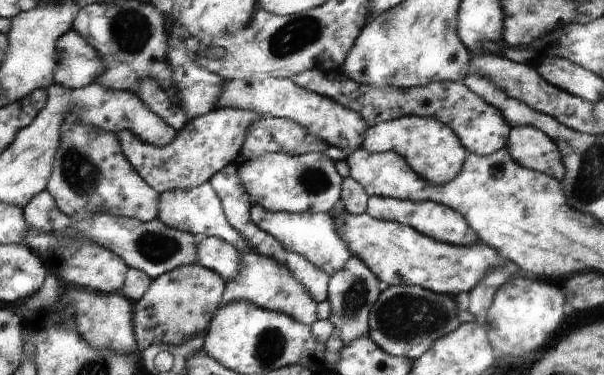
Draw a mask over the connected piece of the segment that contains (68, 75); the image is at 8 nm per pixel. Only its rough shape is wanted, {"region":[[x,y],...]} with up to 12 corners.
{"region":[[74,29],[58,40],[54,83],[87,87],[103,73]]}

